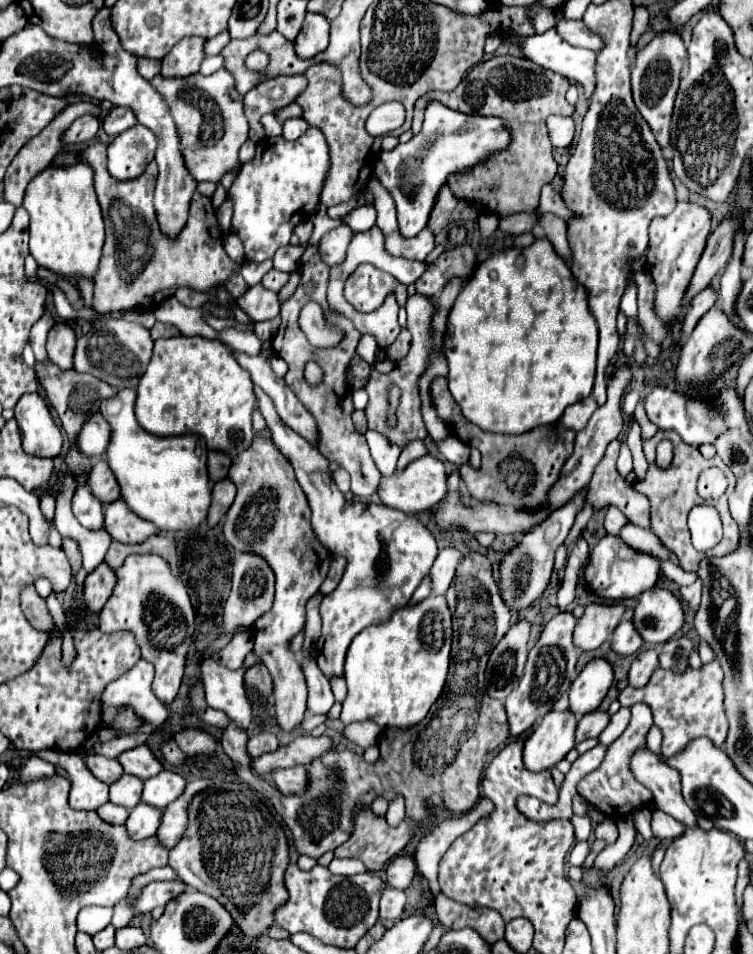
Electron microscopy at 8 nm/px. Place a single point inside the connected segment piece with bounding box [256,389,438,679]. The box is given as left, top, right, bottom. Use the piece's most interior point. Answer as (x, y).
(368, 535)

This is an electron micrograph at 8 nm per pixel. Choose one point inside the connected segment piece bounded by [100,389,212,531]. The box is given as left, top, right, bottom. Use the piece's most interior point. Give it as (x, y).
(164, 480)

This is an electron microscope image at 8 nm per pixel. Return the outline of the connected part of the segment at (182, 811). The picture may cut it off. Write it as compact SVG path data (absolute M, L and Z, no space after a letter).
M200 779L200 781L188 783L182 797L170 803L170 807L166 807L166 811L162 813L160 829L156 831L156 837L166 845L166 849L174 847L174 843L178 843L178 839L182 837L182 831L186 829L186 807L190 807L190 795L202 791L202 787L208 787L210 783L214 781Z

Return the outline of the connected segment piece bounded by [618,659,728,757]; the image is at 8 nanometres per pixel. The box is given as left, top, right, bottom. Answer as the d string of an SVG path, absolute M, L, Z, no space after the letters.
M714 659L710 665L704 665L700 671L686 671L686 675L674 675L672 671L664 671L658 667L654 671L650 683L642 689L626 687L618 701L622 707L632 707L636 703L646 703L652 709L654 725L660 727L664 739L662 739L662 755L674 757L684 747L698 737L708 737L714 741L716 747L720 747L726 741L728 723L726 715L722 711L722 669L718 667L718 661Z

